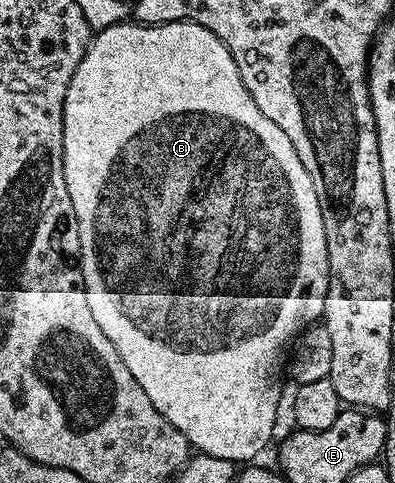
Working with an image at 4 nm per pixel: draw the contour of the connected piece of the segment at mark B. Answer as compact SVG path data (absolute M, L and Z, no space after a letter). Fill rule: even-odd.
M170 21L164 25L140 25L138 23L117 23L108 29L98 30L91 38L91 46L85 51L77 71L73 71L73 79L69 83L69 91L65 95L65 111L63 112L65 123L65 151L63 152L63 166L65 167L65 187L69 187L69 199L73 199L73 211L77 215L79 224L79 256L77 258L83 271L83 290L87 292L89 308L93 311L93 319L97 319L97 327L105 331L109 343L117 347L117 355L125 359L125 367L129 367L129 375L137 379L141 391L149 395L149 403L185 435L187 444L198 452L208 453L217 459L229 459L236 463L247 463L255 457L271 441L275 433L275 420L279 417L279 400L283 397L283 377L285 381L285 354L295 338L307 328L316 324L323 316L325 307L325 295L327 294L327 244L325 243L325 223L321 219L321 203L317 203L317 191L313 191L313 179L309 179L309 171L305 171L305 163L297 159L297 151L293 151L293 143L289 143L289 135L273 123L253 103L253 95L245 87L241 79L241 71L237 71L237 63L233 63L233 55L205 27L201 27L192 21Z

